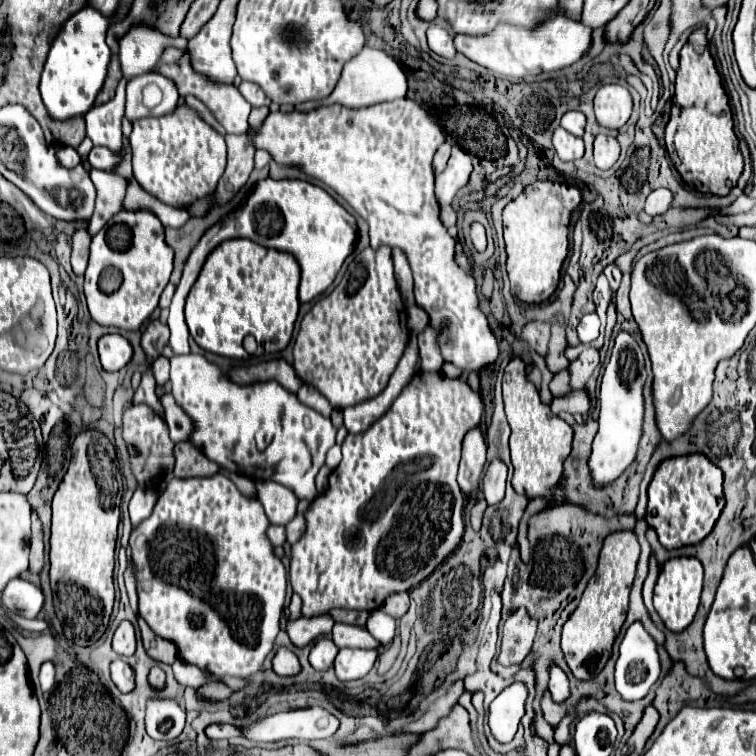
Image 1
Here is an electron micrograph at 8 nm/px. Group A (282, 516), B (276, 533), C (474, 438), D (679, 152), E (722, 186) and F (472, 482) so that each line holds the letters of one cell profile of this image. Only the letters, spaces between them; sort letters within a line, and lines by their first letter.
A
B
C F
D E

